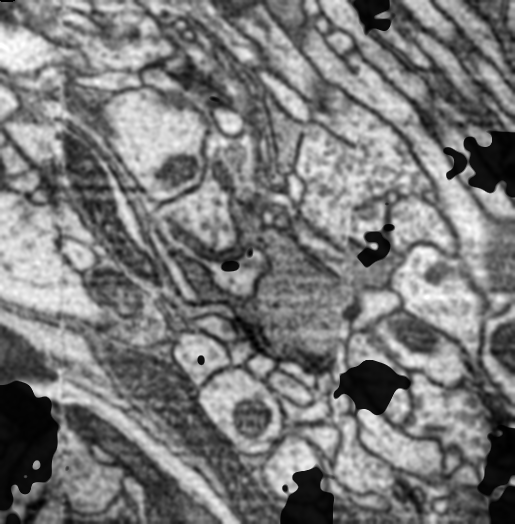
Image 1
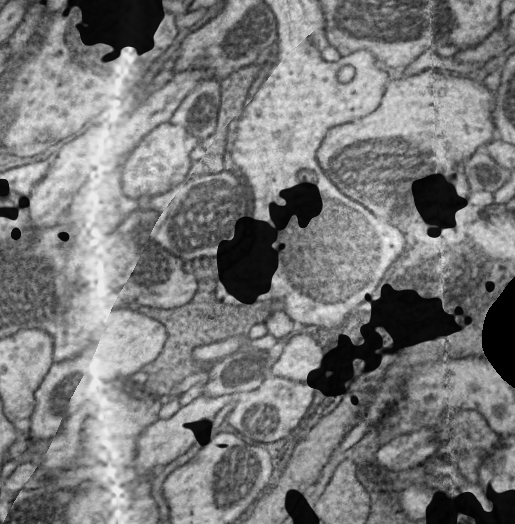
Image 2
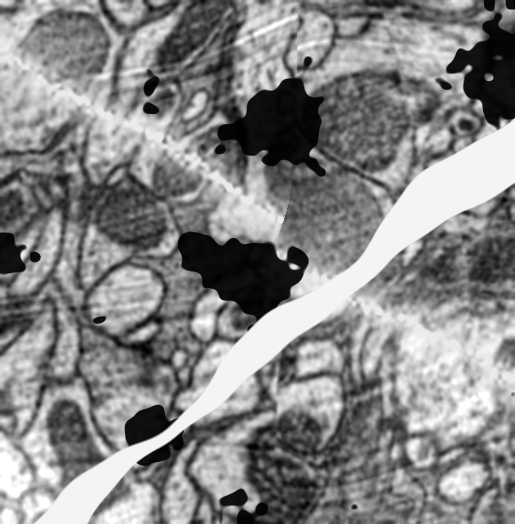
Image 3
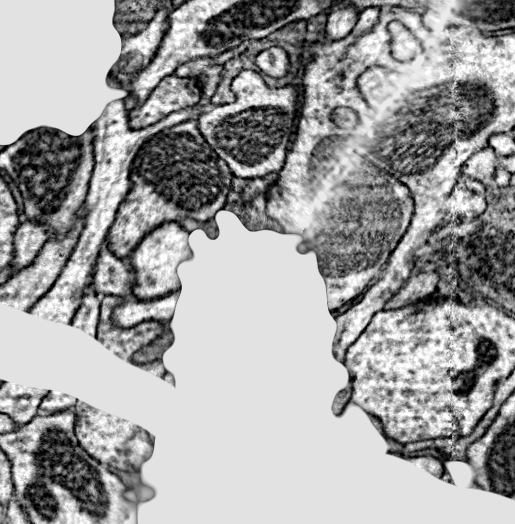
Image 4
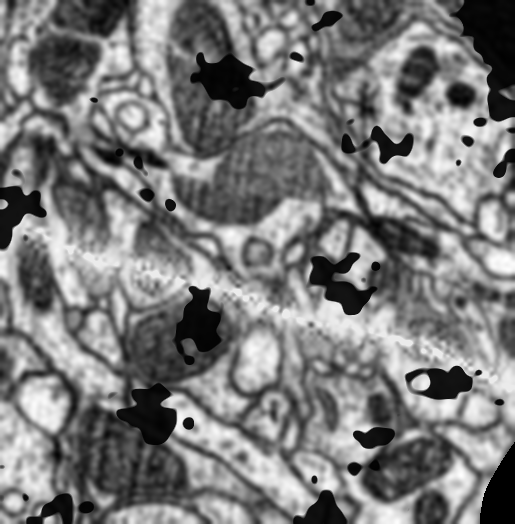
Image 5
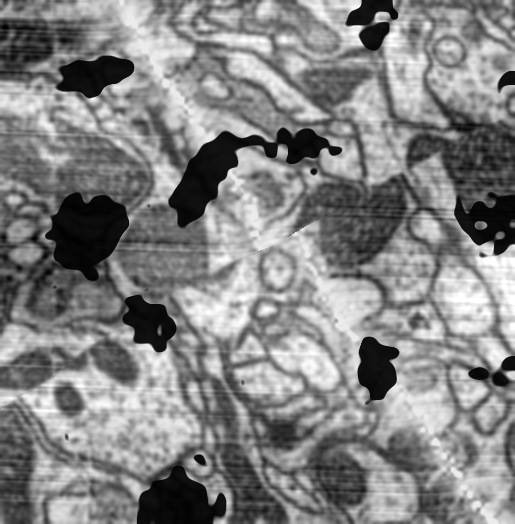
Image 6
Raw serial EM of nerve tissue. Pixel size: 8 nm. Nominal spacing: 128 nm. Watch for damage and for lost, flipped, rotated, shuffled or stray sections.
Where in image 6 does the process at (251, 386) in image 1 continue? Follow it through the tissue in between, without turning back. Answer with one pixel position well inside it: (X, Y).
(263, 384)

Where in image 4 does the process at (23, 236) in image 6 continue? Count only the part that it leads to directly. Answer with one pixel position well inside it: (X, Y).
(482, 164)

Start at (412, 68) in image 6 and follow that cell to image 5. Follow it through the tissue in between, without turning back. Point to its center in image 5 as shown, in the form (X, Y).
(44, 400)

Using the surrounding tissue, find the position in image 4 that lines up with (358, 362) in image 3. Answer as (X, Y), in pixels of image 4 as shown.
(338, 345)

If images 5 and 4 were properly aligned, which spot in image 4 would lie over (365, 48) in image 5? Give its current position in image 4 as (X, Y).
(493, 282)

